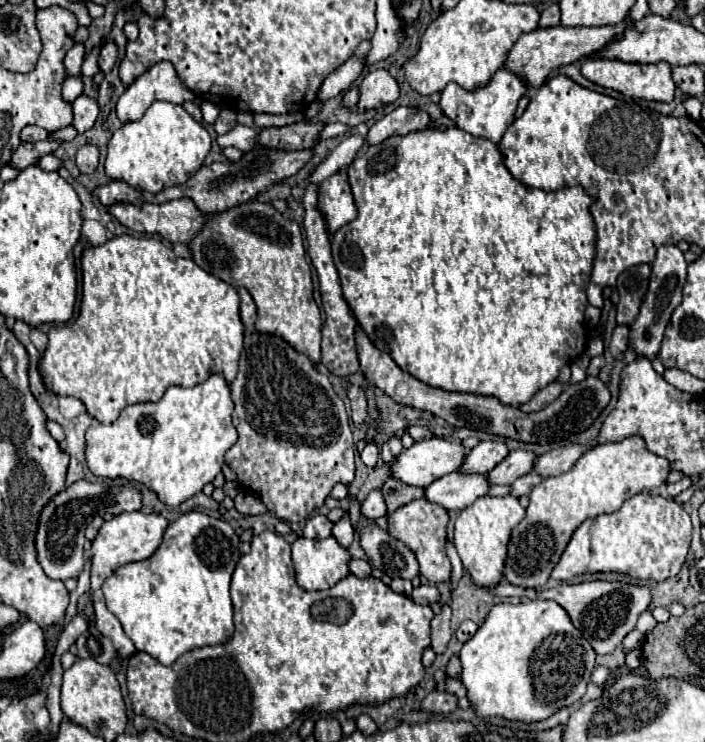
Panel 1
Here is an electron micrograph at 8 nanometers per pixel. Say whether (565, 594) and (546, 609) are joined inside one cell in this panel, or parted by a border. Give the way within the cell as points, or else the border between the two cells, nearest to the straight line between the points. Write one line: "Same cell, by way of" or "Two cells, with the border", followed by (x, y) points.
Two cells, with the border (522, 599), (551, 599), (558, 602), (569, 614), (569, 618), (571, 618), (575, 628), (580, 630), (581, 634), (591, 643), (596, 655)

